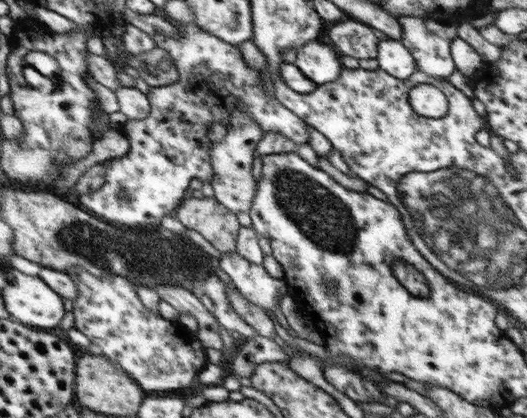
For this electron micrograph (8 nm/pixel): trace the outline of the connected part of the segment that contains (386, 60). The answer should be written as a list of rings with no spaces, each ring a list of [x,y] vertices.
[[[380,40],[377,47],[377,61],[381,70],[398,79],[409,78],[416,70],[411,52],[398,40]]]

